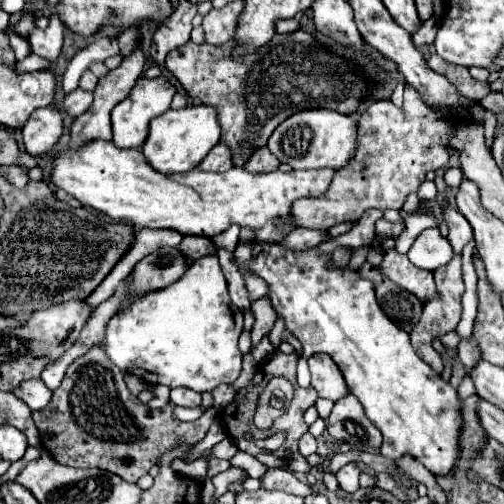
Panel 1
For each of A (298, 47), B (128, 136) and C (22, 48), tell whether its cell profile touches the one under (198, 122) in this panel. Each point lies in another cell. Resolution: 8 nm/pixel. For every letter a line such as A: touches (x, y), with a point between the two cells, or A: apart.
A: touches (216, 118)
B: touches (148, 127)
C: apart

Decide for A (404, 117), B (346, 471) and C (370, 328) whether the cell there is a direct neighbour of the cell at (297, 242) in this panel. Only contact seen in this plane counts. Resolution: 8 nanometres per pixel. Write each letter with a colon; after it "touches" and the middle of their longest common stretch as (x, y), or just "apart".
A: touches (311, 228)
B: apart
C: touches (293, 249)

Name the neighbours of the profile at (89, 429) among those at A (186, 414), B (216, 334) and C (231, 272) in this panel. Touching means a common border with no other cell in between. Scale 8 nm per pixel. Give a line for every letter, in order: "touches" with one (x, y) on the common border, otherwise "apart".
A: touches (189, 420)
B: touches (111, 360)
C: apart

